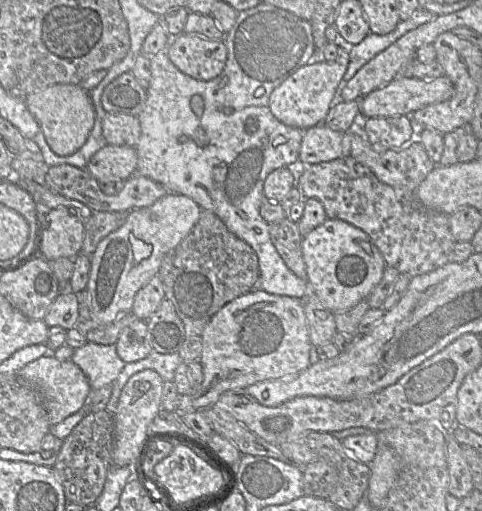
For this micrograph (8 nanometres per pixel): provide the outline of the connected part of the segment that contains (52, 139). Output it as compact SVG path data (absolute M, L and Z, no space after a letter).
M53 85L27 95L25 104L37 120L50 149L58 156L70 156L87 141L95 122L95 108L89 91L80 85Z

